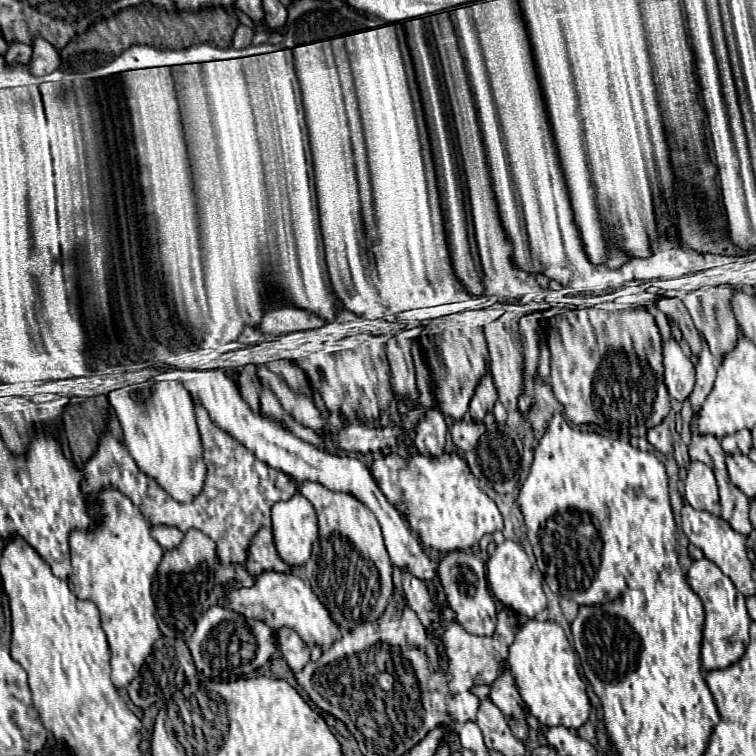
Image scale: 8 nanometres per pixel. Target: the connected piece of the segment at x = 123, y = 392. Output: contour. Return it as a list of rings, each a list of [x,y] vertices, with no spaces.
[[[160,381],[152,385],[152,395],[146,401],[136,401],[130,397],[132,389],[134,387],[122,387],[108,393],[108,401],[122,425],[124,445],[144,475],[158,481],[174,501],[190,503],[202,491],[206,479],[202,443],[190,393],[180,381]]]

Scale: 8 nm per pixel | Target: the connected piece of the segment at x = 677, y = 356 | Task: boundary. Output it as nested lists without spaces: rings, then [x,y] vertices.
[[[674,339],[662,343],[662,355],[664,385],[668,395],[676,401],[684,401],[694,389],[694,365]]]

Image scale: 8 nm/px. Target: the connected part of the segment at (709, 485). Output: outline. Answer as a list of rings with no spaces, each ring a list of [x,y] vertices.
[[[692,461],[684,483],[686,483],[686,501],[694,509],[704,509],[712,515],[720,515],[718,485],[716,485],[714,473],[708,465],[704,465],[700,461]]]

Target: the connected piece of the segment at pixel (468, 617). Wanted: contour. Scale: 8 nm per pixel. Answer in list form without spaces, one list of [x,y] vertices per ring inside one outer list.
[[[452,551],[440,559],[440,579],[444,585],[444,591],[448,595],[450,607],[456,611],[456,621],[474,635],[490,637],[496,629],[496,603],[490,595],[488,581],[486,581],[486,569],[484,563],[464,551]]]

